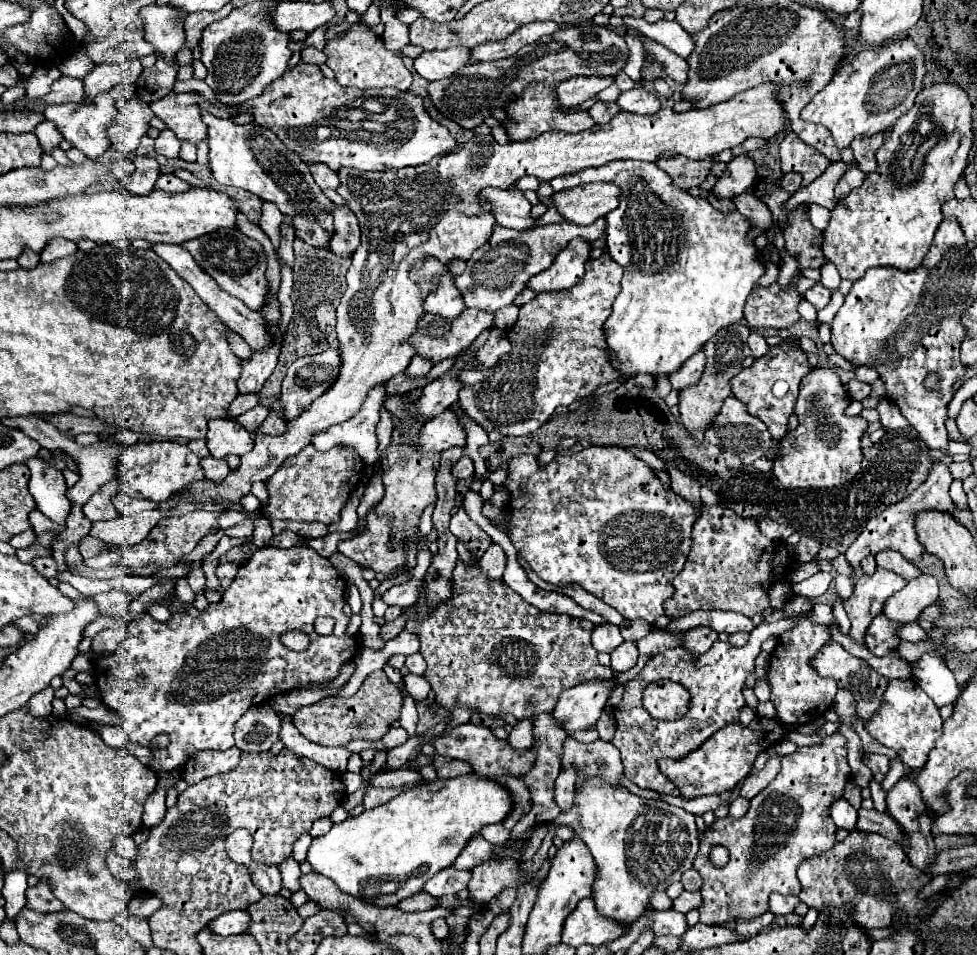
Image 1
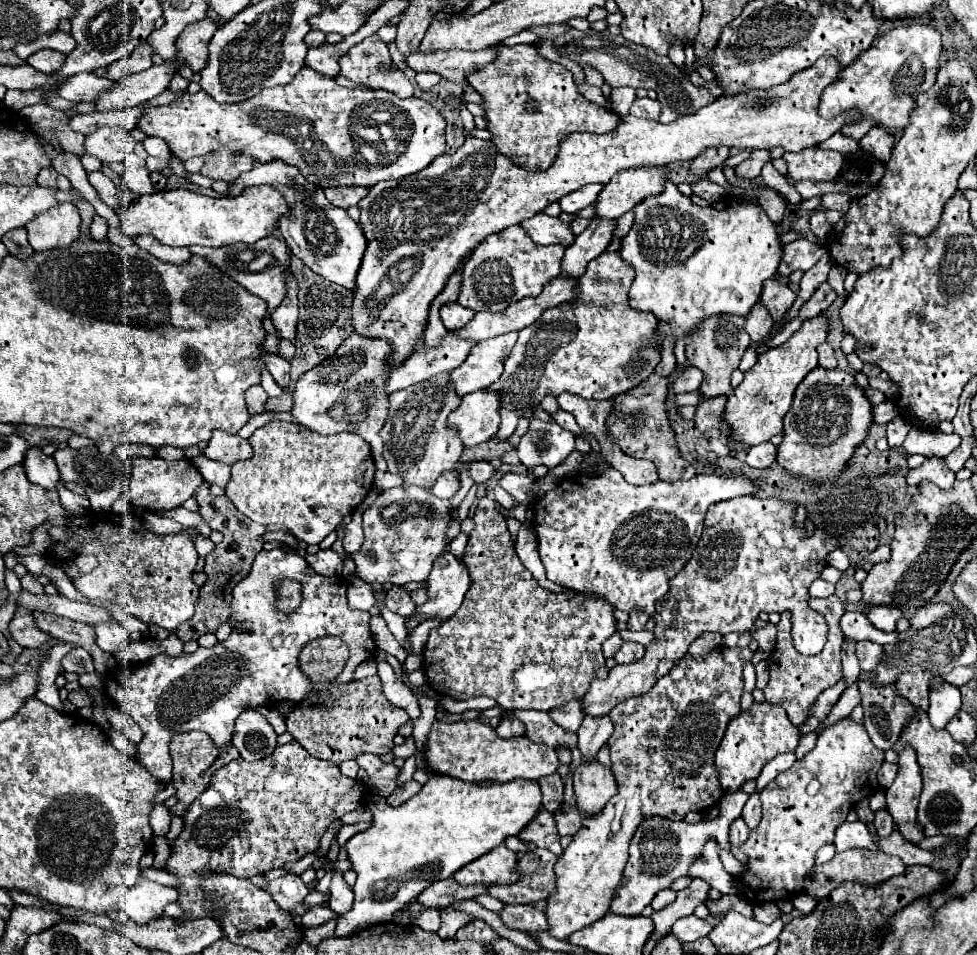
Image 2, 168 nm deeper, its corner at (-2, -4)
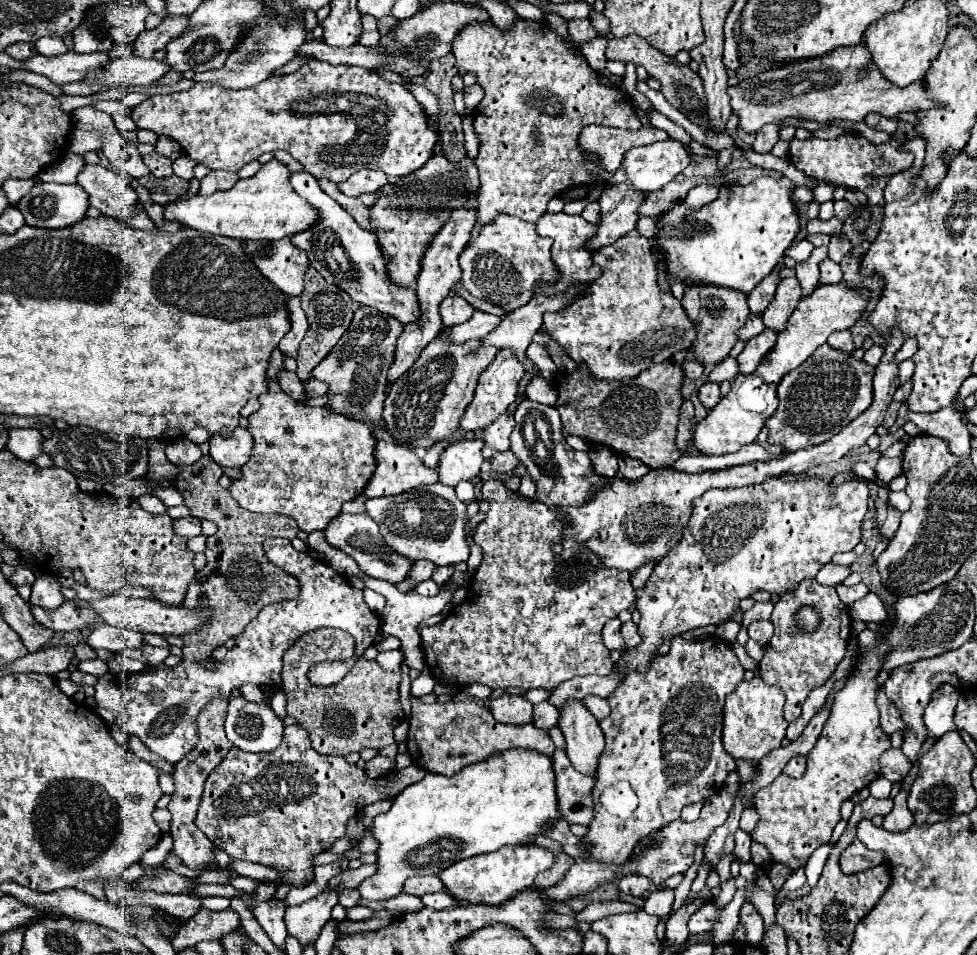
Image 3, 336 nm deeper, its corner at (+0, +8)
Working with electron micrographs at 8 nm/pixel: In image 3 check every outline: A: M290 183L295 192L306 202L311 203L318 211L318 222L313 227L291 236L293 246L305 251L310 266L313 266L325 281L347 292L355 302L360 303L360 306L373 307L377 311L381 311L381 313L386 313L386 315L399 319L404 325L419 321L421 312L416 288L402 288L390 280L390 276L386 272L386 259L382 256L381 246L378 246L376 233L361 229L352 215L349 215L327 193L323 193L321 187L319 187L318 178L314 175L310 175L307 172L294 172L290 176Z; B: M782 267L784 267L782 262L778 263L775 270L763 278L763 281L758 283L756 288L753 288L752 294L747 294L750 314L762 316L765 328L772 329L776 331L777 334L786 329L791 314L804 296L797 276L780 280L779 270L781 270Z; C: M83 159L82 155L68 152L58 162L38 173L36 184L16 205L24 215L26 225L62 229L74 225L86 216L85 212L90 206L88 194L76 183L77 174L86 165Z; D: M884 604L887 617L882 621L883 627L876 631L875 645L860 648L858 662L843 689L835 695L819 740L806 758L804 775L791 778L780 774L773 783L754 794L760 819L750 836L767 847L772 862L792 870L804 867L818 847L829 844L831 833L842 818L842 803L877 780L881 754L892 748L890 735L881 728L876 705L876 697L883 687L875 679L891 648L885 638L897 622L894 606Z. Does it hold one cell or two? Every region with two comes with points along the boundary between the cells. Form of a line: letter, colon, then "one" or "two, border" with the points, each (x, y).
A: one
B: two, border (780, 280), (769, 306), (762, 315)
C: two, border (36, 180), (56, 182), (75, 183)
D: one

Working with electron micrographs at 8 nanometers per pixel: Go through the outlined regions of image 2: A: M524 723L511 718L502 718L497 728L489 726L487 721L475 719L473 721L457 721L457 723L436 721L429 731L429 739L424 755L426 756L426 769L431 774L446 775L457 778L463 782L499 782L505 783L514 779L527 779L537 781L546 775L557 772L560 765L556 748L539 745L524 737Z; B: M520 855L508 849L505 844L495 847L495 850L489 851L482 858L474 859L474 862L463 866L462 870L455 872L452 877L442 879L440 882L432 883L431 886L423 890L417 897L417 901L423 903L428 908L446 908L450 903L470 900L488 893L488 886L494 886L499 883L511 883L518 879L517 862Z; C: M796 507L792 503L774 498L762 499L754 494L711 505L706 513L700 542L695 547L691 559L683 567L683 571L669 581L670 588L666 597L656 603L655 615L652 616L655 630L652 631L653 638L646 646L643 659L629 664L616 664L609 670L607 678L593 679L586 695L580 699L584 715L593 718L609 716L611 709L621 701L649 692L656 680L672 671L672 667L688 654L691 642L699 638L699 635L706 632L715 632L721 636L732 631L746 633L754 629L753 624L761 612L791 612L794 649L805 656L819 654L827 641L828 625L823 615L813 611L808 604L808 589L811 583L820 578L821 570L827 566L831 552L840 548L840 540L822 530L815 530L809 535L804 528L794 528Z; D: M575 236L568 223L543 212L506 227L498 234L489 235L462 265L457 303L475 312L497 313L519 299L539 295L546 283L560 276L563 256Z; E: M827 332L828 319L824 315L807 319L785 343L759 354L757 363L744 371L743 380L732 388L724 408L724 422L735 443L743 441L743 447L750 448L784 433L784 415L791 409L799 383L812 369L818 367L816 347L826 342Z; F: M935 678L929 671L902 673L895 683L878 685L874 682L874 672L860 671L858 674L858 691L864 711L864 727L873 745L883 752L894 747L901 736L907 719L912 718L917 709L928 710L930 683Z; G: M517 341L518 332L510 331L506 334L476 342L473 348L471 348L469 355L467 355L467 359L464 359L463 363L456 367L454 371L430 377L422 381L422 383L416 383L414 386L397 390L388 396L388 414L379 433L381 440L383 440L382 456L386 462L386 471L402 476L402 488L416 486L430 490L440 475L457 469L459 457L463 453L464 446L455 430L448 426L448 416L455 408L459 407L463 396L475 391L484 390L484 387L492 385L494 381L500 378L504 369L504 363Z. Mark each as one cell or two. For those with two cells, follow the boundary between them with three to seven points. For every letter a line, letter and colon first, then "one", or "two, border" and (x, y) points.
A: two, border (495, 729), (503, 738), (517, 735), (523, 736)
B: two, border (452, 875), (464, 885), (483, 883), (487, 886)
C: one
D: two, border (520, 224), (534, 242), (545, 245), (560, 242), (567, 246)
E: one
F: two, border (895, 683), (895, 689), (916, 709)
G: two, border (450, 373), (450, 385), (460, 398)

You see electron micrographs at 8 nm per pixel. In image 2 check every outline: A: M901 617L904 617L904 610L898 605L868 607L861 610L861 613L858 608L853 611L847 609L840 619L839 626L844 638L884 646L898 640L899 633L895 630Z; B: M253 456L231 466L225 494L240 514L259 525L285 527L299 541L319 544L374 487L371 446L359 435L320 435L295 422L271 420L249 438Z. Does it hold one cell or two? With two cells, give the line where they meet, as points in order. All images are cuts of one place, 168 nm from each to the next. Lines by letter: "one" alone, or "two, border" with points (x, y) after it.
A: two, border (864, 610), (866, 617), (878, 628), (885, 631), (894, 631)
B: one

